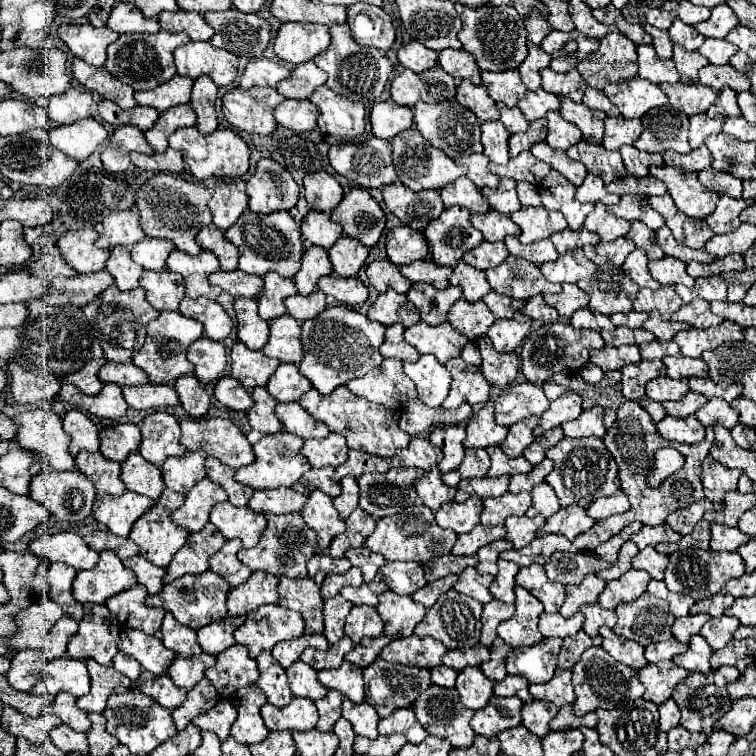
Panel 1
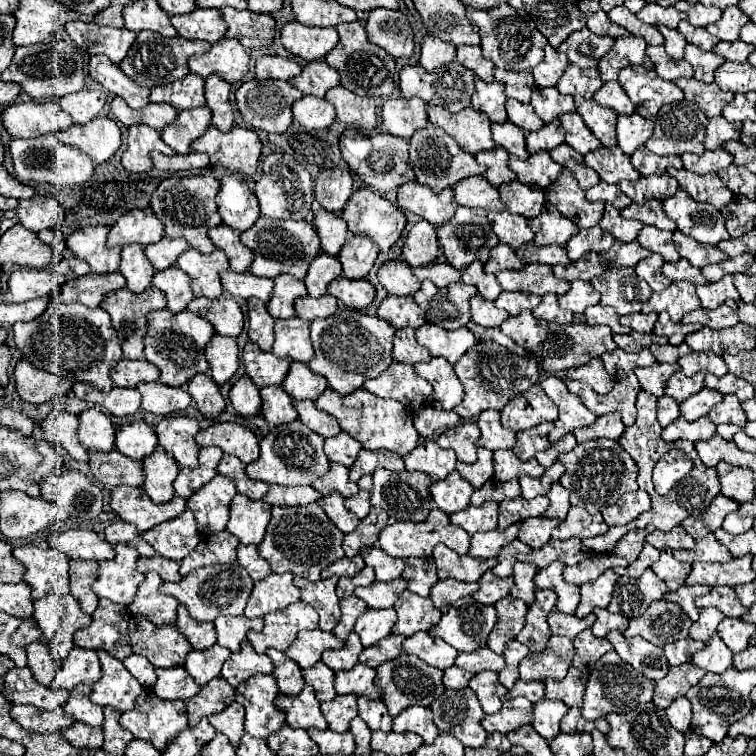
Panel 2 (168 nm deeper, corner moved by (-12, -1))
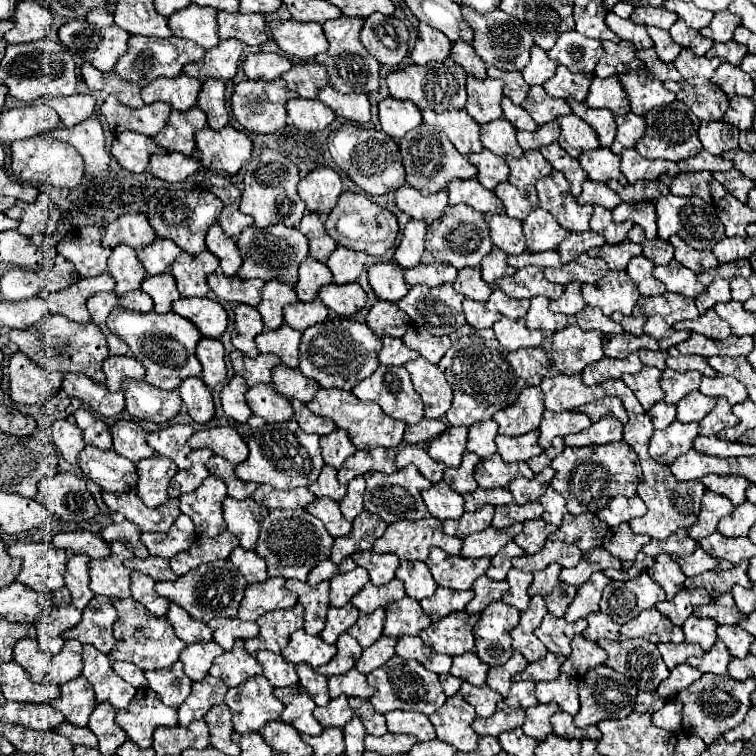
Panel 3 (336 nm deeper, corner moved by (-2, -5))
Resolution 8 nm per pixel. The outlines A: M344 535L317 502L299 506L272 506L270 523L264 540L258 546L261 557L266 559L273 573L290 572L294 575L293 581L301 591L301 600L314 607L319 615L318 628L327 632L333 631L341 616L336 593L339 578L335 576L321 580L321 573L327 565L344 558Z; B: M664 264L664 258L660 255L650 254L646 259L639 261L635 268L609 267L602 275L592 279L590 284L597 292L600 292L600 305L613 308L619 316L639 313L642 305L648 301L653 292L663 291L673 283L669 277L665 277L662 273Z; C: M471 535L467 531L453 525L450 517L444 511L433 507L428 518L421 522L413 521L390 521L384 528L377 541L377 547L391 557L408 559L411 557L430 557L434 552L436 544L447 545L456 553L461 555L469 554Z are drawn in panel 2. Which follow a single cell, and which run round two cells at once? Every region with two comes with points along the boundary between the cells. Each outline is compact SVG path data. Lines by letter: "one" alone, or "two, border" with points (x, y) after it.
A: two, border (294, 576), (301, 575), (313, 581), (320, 580)
B: two, border (635, 268), (637, 276), (648, 285), (652, 292)
C: one

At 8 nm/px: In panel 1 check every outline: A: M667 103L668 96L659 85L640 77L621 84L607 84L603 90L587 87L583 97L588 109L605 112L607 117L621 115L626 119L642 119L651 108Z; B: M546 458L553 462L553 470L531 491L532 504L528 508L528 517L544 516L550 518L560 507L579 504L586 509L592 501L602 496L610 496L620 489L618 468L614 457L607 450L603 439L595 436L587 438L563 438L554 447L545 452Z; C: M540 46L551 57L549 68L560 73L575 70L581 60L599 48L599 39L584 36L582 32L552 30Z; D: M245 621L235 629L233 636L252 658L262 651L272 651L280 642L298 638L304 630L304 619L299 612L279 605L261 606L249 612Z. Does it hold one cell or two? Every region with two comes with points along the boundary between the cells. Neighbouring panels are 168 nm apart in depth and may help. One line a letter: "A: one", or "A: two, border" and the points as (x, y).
A: two, border (603, 90), (603, 93), (615, 105), (620, 114)
B: two, border (545, 482), (552, 488), (561, 506)
C: one
D: one

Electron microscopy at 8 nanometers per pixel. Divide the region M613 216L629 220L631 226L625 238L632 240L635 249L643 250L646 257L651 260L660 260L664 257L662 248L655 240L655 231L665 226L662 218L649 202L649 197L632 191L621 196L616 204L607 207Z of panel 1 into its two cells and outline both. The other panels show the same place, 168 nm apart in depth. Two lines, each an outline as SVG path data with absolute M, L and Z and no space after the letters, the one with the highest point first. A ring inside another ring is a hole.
M632 191L630 194L621 196L616 204L607 207L608 212L613 216L629 220L629 222L644 222L651 230L659 230L665 226L665 220L662 218L649 202L649 197Z
M640 220L631 222L625 238L632 240L632 243L635 244L635 249L643 250L649 261L660 260L665 255L655 240L655 230L651 230Z

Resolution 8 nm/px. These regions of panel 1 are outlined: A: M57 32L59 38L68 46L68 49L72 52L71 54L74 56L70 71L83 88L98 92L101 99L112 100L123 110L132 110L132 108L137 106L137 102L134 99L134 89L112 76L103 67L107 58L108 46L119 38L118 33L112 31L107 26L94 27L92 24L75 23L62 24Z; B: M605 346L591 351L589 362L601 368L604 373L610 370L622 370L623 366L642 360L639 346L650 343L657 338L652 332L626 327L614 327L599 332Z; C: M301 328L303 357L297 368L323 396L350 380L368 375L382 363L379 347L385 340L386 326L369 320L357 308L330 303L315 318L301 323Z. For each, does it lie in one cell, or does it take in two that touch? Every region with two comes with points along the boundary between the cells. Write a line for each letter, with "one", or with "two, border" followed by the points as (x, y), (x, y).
A: two, border (74, 57), (79, 57), (89, 64), (102, 67)
B: two, border (605, 345), (635, 344), (638, 347)
C: one

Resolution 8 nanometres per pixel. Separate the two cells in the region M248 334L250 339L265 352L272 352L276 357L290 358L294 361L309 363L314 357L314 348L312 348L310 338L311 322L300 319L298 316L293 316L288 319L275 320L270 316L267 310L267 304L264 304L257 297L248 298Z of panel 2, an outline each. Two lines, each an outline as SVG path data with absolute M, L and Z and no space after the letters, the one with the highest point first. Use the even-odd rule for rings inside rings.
M257 297L248 298L248 334L250 339L265 352L271 352L274 343L274 317L270 316L267 304Z
M293 316L275 320L272 353L276 357L309 363L314 357L310 338L311 322Z

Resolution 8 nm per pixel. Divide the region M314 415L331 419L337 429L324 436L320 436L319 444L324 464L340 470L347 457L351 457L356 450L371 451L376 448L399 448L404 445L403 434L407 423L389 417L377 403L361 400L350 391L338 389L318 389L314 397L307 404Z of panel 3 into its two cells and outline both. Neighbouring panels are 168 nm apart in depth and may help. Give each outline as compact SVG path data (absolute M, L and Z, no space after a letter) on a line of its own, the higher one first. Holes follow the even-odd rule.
M318 389L307 404L314 415L331 419L337 429L346 431L354 447L361 451L371 451L376 448L399 448L404 445L403 434L407 423L389 417L377 403L361 400L350 391L338 389Z
M334 429L331 433L320 436L319 444L324 464L337 470L340 470L347 457L351 457L357 450L343 429Z

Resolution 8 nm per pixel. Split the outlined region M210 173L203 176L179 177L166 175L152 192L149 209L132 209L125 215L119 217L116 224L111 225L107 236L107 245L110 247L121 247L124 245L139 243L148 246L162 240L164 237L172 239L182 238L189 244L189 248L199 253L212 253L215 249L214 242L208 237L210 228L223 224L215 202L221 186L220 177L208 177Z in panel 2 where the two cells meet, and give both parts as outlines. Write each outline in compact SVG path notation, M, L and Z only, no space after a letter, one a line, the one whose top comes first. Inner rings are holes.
M210 173L203 176L179 177L176 175L166 175L166 178L159 183L152 192L149 209L156 217L164 223L165 237L172 239L182 238L189 244L189 248L199 251L199 253L212 253L215 249L214 242L208 237L210 228L223 224L215 202L221 186L220 177L208 177Z
M132 209L119 217L116 224L111 225L107 236L107 245L121 247L139 243L148 246L165 237L164 223L150 209Z

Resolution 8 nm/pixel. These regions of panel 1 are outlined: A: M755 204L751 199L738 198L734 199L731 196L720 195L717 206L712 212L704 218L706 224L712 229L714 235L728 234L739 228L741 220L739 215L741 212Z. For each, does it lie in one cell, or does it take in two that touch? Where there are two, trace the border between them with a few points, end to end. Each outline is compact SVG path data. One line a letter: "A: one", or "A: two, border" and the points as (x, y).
A: one

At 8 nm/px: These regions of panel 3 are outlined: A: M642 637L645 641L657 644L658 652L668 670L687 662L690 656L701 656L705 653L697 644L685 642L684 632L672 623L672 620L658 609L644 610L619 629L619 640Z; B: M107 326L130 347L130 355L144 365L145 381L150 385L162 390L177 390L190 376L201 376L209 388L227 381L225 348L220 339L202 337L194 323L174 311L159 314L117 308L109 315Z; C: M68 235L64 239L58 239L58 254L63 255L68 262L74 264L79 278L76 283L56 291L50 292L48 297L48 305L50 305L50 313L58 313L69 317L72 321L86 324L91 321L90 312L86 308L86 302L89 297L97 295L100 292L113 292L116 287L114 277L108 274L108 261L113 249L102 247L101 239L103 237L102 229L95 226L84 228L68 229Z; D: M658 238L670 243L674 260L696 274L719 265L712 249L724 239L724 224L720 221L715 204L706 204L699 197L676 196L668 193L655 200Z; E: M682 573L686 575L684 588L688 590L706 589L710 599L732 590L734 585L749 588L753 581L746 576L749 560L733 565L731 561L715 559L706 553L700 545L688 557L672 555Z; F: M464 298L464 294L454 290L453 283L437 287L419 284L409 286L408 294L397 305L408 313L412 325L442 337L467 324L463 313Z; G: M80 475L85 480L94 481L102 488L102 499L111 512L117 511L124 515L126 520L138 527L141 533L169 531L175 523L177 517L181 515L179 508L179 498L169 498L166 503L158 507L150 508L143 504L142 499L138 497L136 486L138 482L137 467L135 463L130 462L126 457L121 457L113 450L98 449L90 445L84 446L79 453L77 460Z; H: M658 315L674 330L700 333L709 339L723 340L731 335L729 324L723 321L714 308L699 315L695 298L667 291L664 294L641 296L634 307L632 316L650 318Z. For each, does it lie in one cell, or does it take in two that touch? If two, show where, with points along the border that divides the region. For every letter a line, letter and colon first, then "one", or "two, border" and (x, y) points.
A: two, border (684, 642), (667, 641), (657, 644)
B: two, border (201, 336), (195, 346), (195, 356), (200, 364), (201, 375)
C: two, border (107, 272), (93, 276), (79, 278)
D: two, border (666, 239), (672, 235), (677, 235), (694, 248), (709, 248), (711, 250)
E: two, border (735, 566), (729, 569), (706, 570), (687, 578)
F: one
G: two, border (134, 491), (118, 491), (103, 492)
H: two, border (699, 315), (693, 319), (676, 321), (672, 325)

